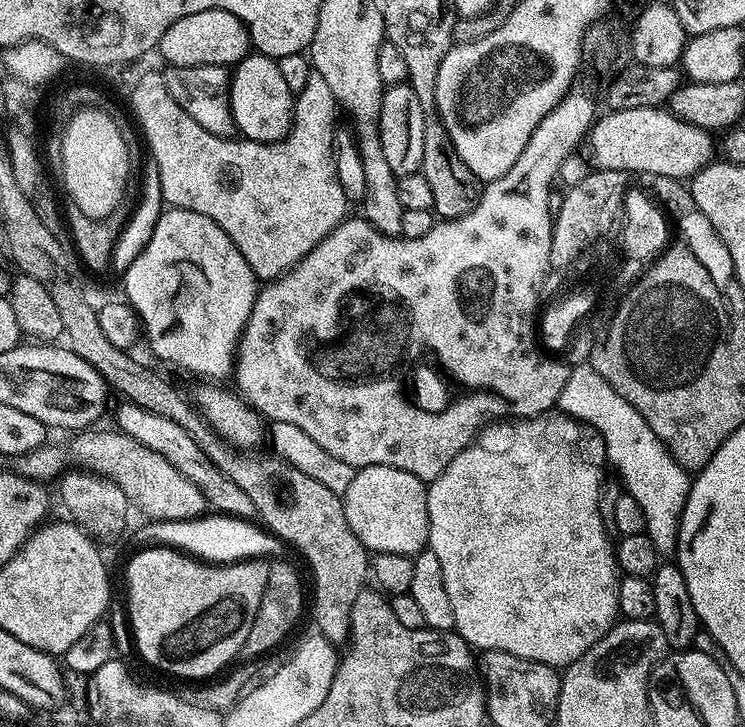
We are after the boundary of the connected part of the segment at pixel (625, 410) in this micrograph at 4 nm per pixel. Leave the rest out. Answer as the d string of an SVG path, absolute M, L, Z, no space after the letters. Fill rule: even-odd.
M588 362L577 364L569 371L558 408L563 415L587 424L603 438L607 463L616 467L624 483L623 491L642 506L642 514L646 518L644 532L650 542L654 542L654 550L661 558L675 557L680 519L692 480L689 473L674 462L658 434L650 430L646 418L642 418L642 414L638 414L626 398L619 396L614 386L610 386L610 382L606 382L606 378L602 378L602 374L598 374L598 370L594 370Z

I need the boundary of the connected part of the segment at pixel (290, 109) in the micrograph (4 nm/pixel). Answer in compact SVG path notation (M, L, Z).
M257 52L249 53L233 69L229 92L231 94L232 117L237 131L248 140L263 144L283 140L292 128L295 112L295 93L279 72L275 57Z

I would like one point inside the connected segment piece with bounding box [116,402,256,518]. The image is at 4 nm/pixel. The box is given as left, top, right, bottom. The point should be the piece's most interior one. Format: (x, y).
(221, 495)

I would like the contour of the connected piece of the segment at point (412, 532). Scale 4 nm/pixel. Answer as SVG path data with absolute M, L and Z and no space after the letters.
M366 466L353 476L356 477L349 482L348 489L342 492L346 522L350 522L350 530L354 530L369 553L385 552L415 557L417 552L425 551L428 548L428 489L425 481L394 466Z

